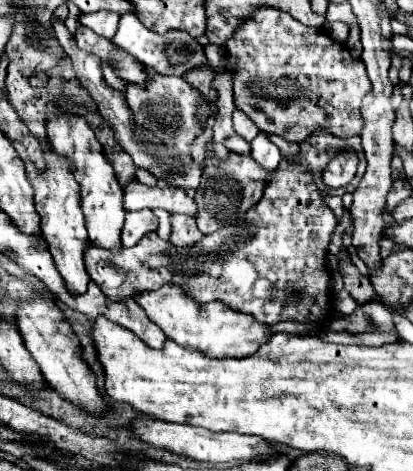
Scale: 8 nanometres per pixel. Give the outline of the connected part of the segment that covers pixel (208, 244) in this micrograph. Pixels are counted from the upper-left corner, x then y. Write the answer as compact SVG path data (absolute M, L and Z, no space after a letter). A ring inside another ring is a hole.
M325 128L315 130L299 144L299 154L295 160L281 160L277 174L265 188L261 202L249 208L237 224L219 228L209 236L203 236L193 246L173 246L171 242L161 240L155 232L141 238L137 246L125 248L121 254L89 244L85 268L91 280L97 282L103 294L113 302L123 302L165 284L173 284L183 288L183 292L199 304L221 300L233 310L257 314L257 318L267 324L277 324L281 320L323 324L333 314L329 302L331 272L325 258L327 242L337 226L337 218L327 208L323 198L331 194L343 196L345 192L353 192L357 188L367 166L361 150L361 138L351 138L351 146L359 156L359 170L349 186L329 190L321 184L319 176L335 152L347 144L347 140L333 136ZM301 234L311 234L311 246ZM309 252L311 262L307 262Z

